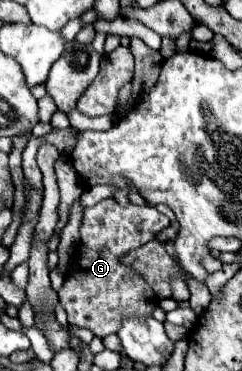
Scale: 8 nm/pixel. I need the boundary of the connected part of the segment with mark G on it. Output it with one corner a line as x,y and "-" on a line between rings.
104,199
94,207
84,209
80,225
80,255
58,291
60,303
68,313
68,323
86,327
96,337
106,337
120,329
124,315
150,315
158,305
158,297
142,275
122,263
122,257
152,241
156,233
168,225
170,219
152,205
120,205
116,199

